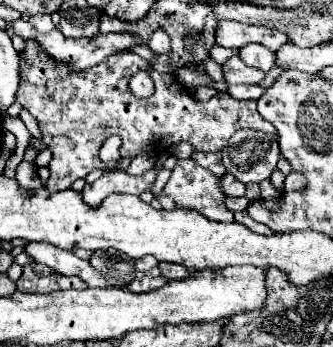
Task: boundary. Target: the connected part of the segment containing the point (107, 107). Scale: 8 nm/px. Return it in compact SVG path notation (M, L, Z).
M27 42L27 50L19 56L21 84L17 90L17 102L37 118L43 130L43 142L53 152L53 160L49 162L51 176L45 182L45 188L51 192L67 190L77 178L85 178L91 170L117 168L119 162L103 162L99 158L99 148L113 134L123 140L119 148L121 158L135 158L145 152L159 154L181 140L189 140L195 150L219 152L241 128L257 128L275 134L273 126L257 112L255 100L235 100L229 94L217 92L211 100L199 102L173 74L151 70L155 82L153 96L133 96L129 88L131 76L149 68L147 60L133 52L111 54L105 62L83 70L81 74L69 72L67 66L57 68L57 64L43 58L33 42Z

